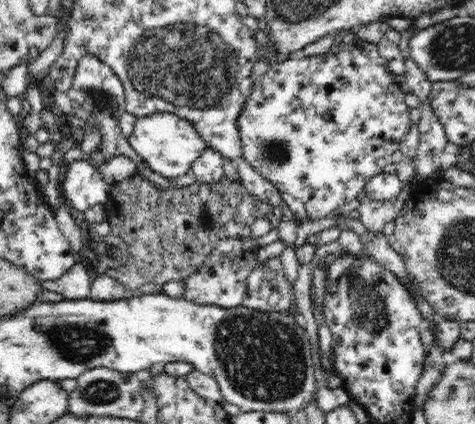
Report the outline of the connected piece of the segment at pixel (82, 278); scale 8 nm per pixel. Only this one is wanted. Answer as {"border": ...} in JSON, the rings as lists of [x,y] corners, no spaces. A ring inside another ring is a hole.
{"border":[[[80,265],[72,266],[62,278],[56,280],[36,280],[39,288],[46,288],[50,292],[61,294],[64,299],[82,300],[90,296],[92,278],[86,273],[86,268]]]}

